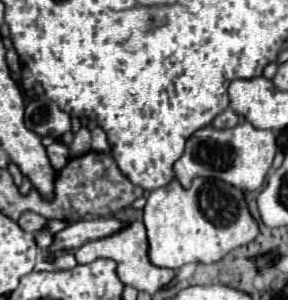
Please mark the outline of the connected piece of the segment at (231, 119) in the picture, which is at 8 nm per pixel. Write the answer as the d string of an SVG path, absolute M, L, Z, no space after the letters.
M225 109L223 113L219 113L215 119L213 119L213 127L217 129L225 129L225 127L233 127L239 123L239 117L233 109Z

